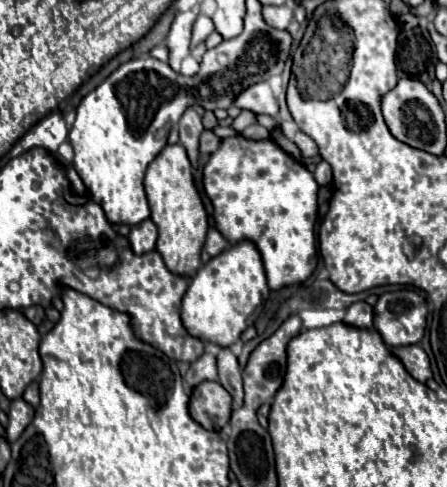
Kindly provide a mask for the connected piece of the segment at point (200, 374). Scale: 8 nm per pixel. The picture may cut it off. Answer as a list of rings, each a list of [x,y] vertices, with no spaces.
[[[203,354],[199,360],[195,360],[185,374],[185,382],[191,388],[195,388],[197,384],[201,384],[205,380],[217,380],[217,366],[215,366],[215,358],[211,354]]]

